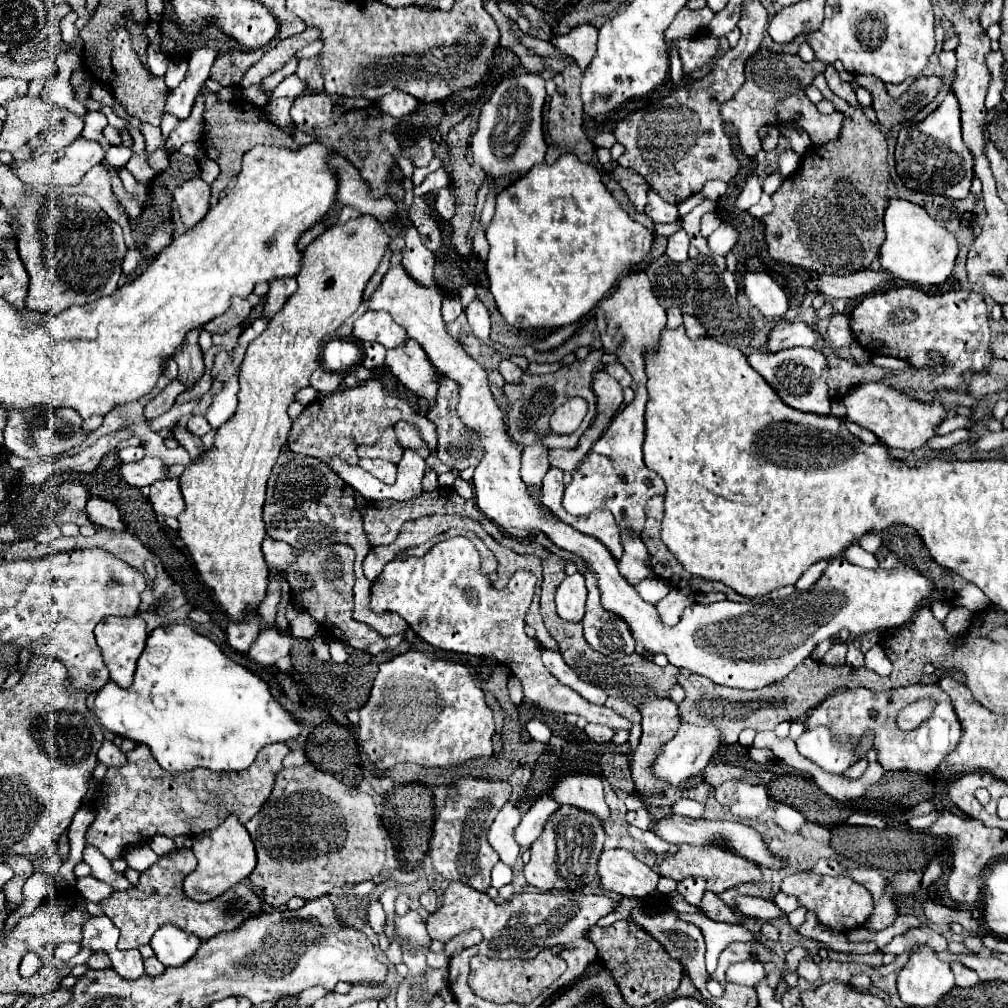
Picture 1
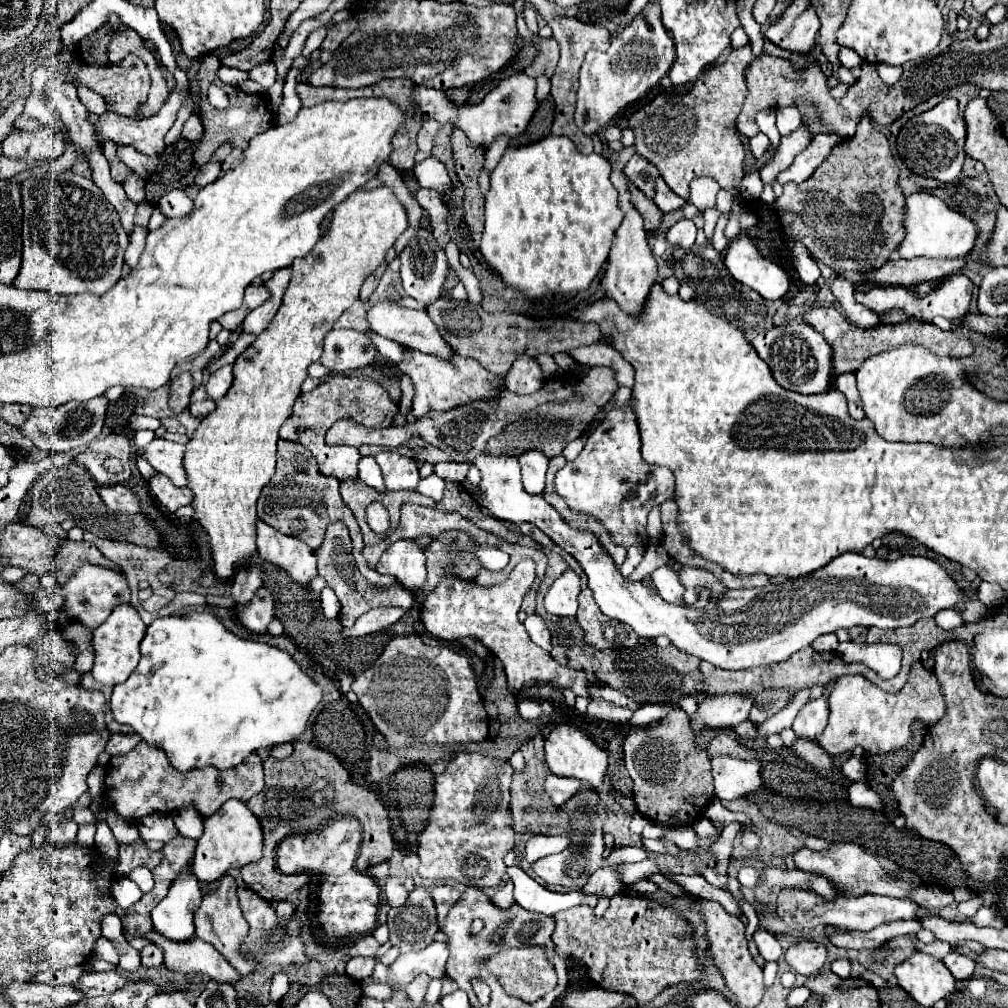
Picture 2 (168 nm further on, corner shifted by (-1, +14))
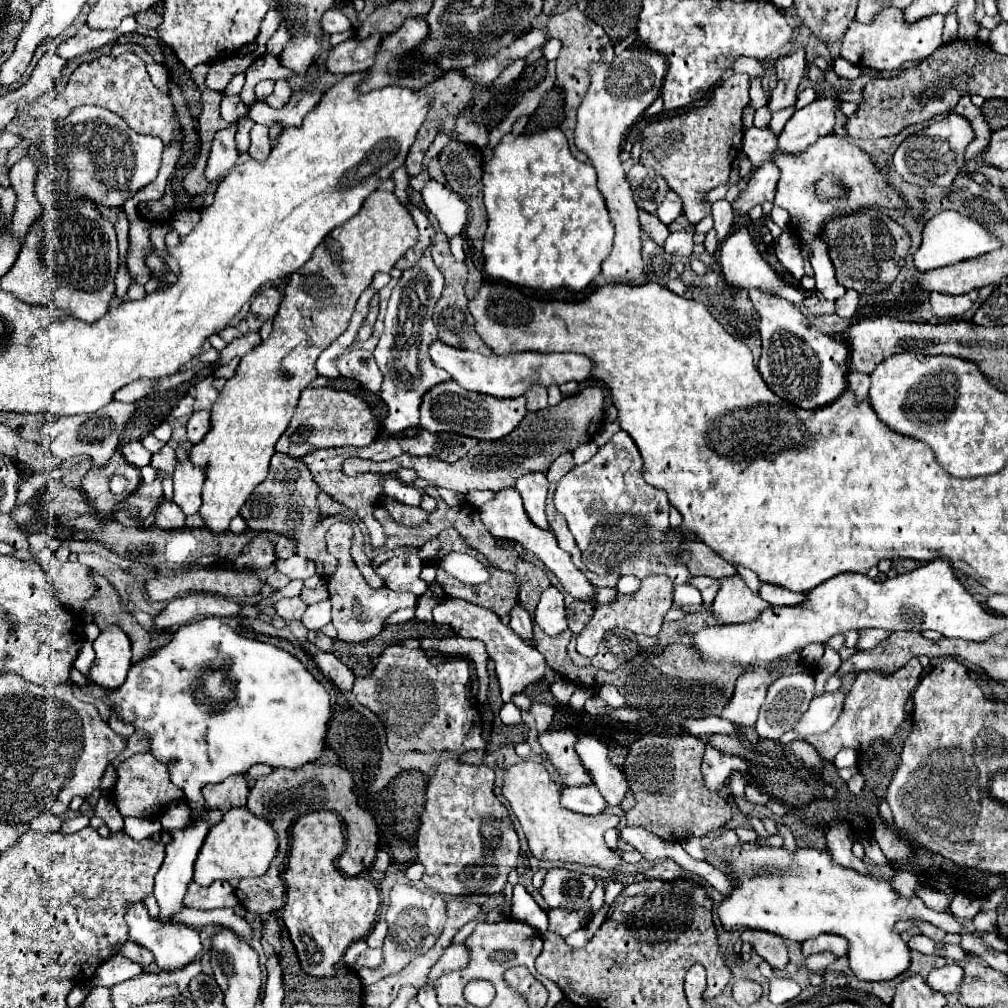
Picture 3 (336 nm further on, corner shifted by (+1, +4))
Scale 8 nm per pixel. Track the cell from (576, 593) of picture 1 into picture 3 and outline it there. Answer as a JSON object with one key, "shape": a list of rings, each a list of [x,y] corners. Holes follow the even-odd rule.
{"shape":[[[549,587],[543,591],[533,621],[547,633],[547,635],[559,635],[561,631],[567,629],[567,619],[565,619],[565,603],[563,595],[555,589]]]}

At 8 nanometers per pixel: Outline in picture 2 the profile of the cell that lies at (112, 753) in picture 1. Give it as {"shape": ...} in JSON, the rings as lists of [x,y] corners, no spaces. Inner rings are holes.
{"shape":[[[115,733],[109,737],[105,751],[109,755],[123,755],[123,753],[129,753],[139,741],[141,741],[139,735],[117,735]]]}

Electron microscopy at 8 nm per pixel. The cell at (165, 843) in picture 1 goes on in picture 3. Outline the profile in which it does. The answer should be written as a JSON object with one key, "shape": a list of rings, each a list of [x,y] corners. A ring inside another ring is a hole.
{"shape":[[[127,817],[125,819],[125,829],[127,835],[131,835],[135,841],[153,837],[161,833],[161,823],[159,819],[137,819],[137,817]]]}

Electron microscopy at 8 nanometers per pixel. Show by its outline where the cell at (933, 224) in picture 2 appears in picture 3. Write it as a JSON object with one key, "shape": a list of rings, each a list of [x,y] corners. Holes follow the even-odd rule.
{"shape":[[[941,211],[931,221],[925,223],[923,245],[915,253],[913,263],[919,271],[933,271],[933,269],[939,269],[939,267],[955,265],[959,261],[985,255],[989,251],[999,249],[1001,245],[1003,245],[1001,239],[997,235],[993,235],[991,231],[987,231],[981,223],[959,215],[957,211]]]}

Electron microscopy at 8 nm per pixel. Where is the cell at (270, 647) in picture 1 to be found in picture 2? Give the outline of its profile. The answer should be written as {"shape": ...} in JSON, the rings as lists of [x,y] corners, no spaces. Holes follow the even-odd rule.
{"shape":[[[261,587],[259,593],[255,593],[251,605],[241,611],[241,623],[249,631],[263,635],[263,633],[267,633],[273,619],[275,619],[273,617],[273,595]]]}

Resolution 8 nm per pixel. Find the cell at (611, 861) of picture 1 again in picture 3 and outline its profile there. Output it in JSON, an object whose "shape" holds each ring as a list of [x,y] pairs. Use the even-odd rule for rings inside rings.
{"shape":[[[585,903],[579,911],[575,913],[565,913],[563,909],[549,909],[547,917],[549,917],[549,931],[559,935],[559,937],[567,937],[569,933],[583,929],[585,927],[585,913],[589,909],[589,903]]]}

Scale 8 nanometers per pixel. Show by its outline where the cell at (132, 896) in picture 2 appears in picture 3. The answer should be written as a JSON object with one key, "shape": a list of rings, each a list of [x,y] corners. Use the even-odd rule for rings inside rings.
{"shape":[[[133,903],[127,909],[127,925],[129,925],[129,939],[147,947],[153,955],[157,965],[163,971],[177,971],[183,969],[185,965],[189,965],[191,961],[195,961],[197,953],[201,951],[201,941],[199,941],[199,933],[187,925],[175,925],[175,927],[159,927],[159,921],[151,919],[147,913],[145,903]]]}

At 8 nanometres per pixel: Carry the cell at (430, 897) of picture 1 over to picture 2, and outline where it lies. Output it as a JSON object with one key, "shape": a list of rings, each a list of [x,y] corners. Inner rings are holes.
{"shape":[[[437,885],[437,887],[431,891],[431,897],[433,897],[433,901],[435,901],[439,925],[443,925],[443,919],[445,919],[445,915],[449,913],[449,909],[461,899],[461,891],[459,891],[459,889],[453,889],[453,887],[447,887],[447,885]]]}

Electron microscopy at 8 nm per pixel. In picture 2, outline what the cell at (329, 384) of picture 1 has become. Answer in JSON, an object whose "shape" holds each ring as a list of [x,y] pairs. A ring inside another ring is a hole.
{"shape":[[[353,329],[329,331],[323,341],[323,347],[325,349],[319,359],[321,365],[337,373],[371,365],[377,353],[371,341],[363,333]]]}

